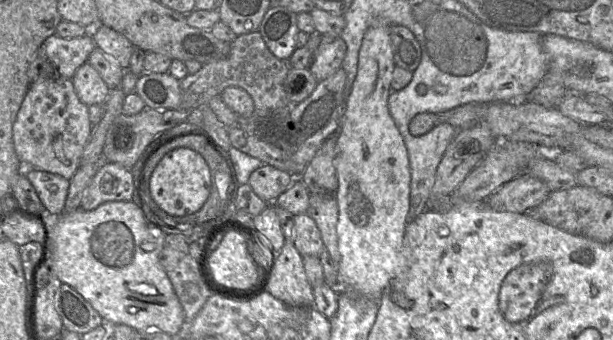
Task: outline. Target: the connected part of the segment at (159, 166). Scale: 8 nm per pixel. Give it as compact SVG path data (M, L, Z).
M176 148L163 156L153 168L148 181L156 205L173 216L185 216L198 211L211 191L210 170L204 157L190 148Z

